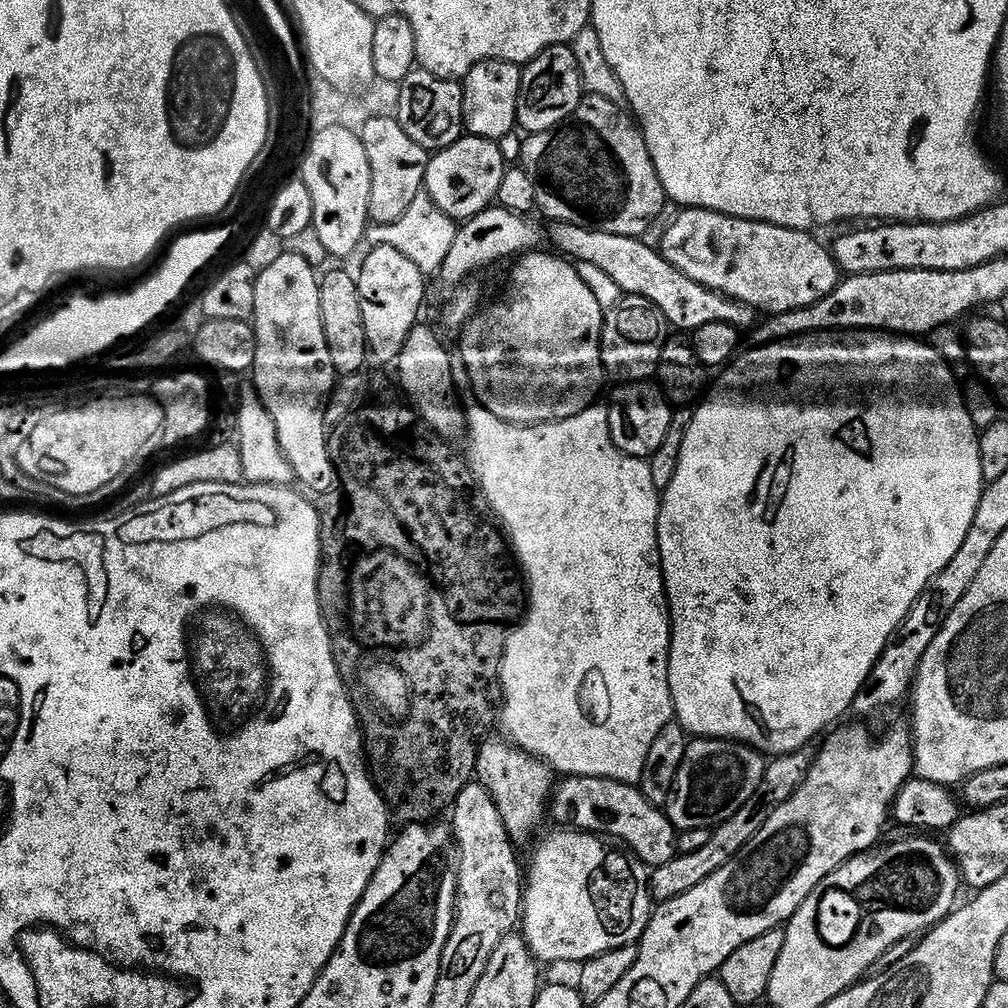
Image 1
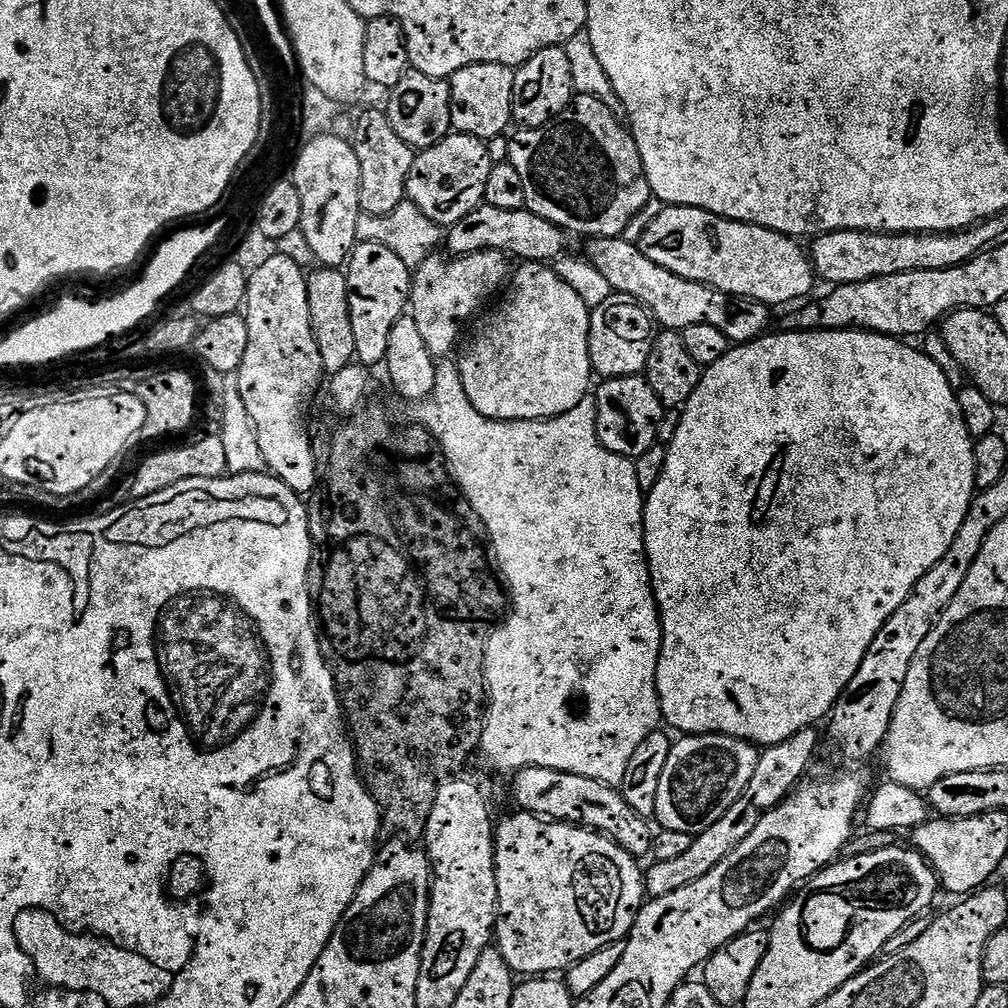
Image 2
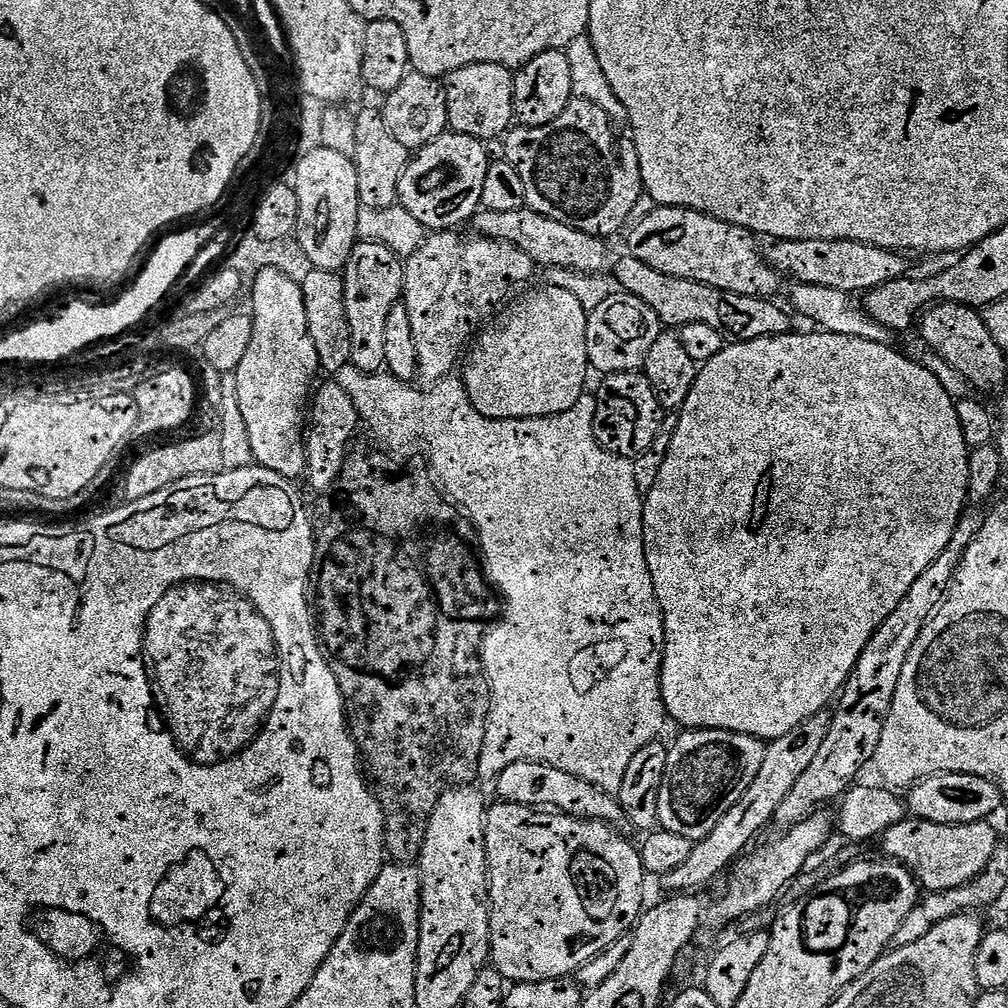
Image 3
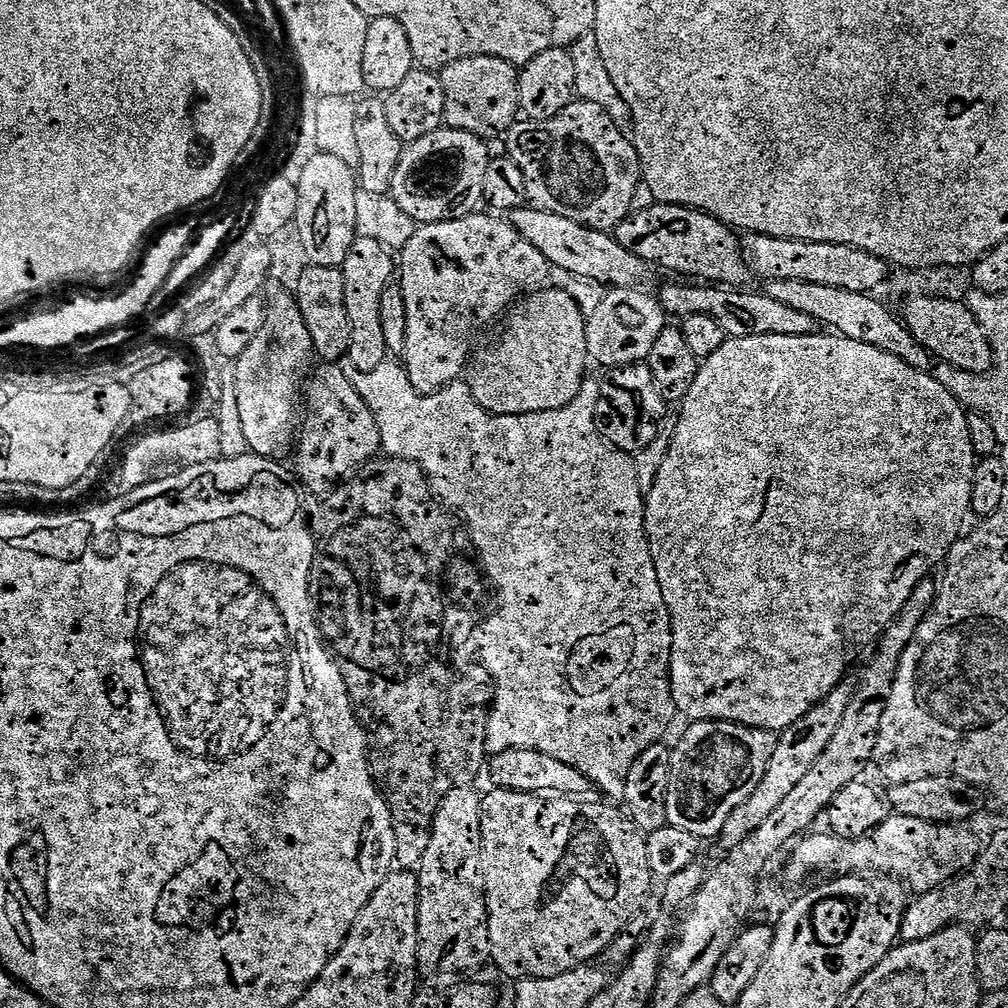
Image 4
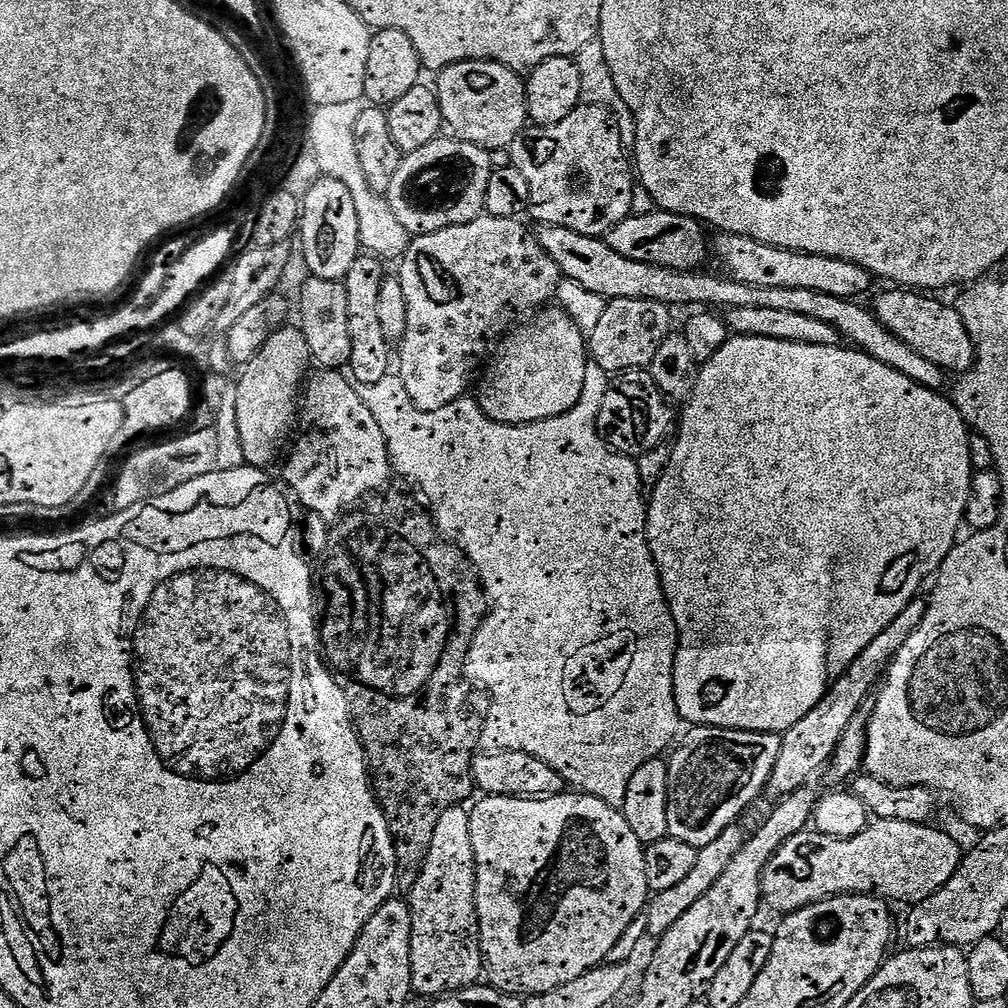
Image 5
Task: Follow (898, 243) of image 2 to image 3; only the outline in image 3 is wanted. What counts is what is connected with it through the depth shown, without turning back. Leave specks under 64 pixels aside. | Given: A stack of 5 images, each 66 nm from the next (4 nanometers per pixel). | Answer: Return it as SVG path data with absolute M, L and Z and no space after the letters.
M778 240L771 245L772 250L768 250L766 259L777 272L785 277L793 276L793 281L802 284L813 284L814 286L826 286L830 290L842 290L849 294L867 294L873 292L878 286L886 282L905 279L908 264L903 255L890 250L875 248L869 244L860 242L850 242L849 240Z

